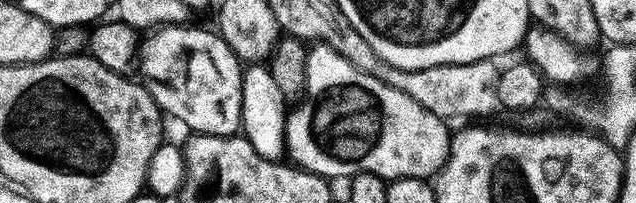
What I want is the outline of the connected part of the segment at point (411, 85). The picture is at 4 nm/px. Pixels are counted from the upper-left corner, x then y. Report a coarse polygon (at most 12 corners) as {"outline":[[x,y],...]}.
{"outline":[[493,59],[390,72],[437,116],[499,111]]}

